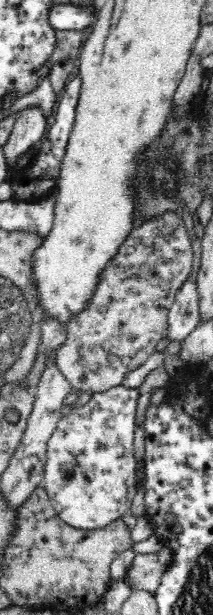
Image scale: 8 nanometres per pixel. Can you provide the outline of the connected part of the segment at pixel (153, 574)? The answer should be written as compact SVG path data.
M156 553L136 554L124 580L133 591L147 590L155 596L166 570Z

